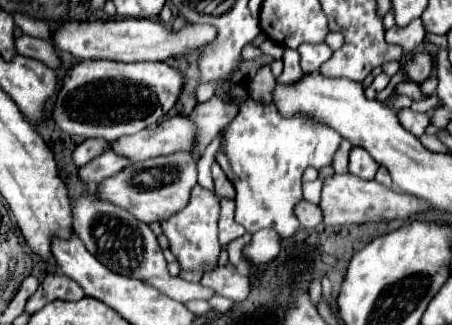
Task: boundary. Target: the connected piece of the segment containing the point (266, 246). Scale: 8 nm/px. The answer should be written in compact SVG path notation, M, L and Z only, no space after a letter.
M260 229L252 235L250 243L242 249L242 257L252 265L262 265L272 261L280 251L280 239L272 229Z

